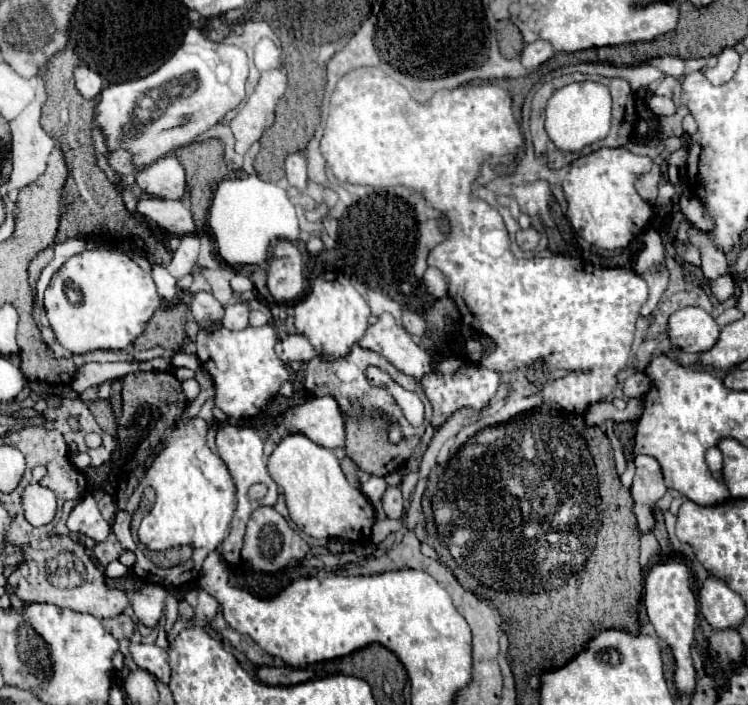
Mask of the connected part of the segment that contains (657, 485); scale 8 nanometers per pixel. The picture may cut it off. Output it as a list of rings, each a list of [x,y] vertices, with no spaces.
[[[637,455],[635,457],[635,479],[631,487],[631,495],[635,499],[635,517],[639,521],[639,529],[645,533],[653,529],[653,515],[651,505],[663,497],[667,491],[661,465],[651,455]]]

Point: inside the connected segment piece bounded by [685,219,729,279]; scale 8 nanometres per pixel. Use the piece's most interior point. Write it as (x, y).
(713, 262)

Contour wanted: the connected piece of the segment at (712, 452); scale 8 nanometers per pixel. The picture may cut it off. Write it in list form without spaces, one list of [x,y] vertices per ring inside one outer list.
[[[717,447],[707,449],[707,453],[705,453],[705,461],[707,461],[707,467],[709,467],[711,473],[721,471],[721,467],[723,467],[723,455],[719,453]]]

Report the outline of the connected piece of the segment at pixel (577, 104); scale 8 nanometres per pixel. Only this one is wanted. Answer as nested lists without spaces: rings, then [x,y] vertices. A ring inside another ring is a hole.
[[[597,81],[571,83],[555,91],[547,103],[545,131],[559,151],[581,151],[583,147],[601,141],[611,129],[611,93],[609,87]]]

